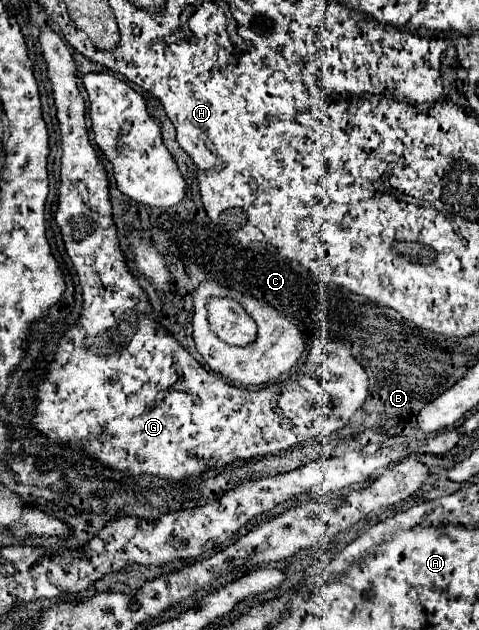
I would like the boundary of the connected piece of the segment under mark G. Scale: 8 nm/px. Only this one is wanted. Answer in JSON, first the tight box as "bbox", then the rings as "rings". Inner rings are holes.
{"bbox":[30,26,368,482],"rings":[[[50,26],[40,28],[38,42],[42,48],[42,58],[48,66],[48,80],[52,84],[56,118],[60,122],[60,142],[64,150],[58,212],[54,218],[60,226],[66,254],[72,260],[82,286],[82,312],[78,322],[70,326],[64,336],[60,336],[46,372],[36,382],[34,416],[30,426],[56,444],[68,446],[70,442],[78,442],[84,446],[86,454],[110,470],[132,476],[148,474],[168,482],[194,480],[210,468],[284,452],[306,440],[322,434],[330,436],[332,432],[342,430],[362,408],[368,396],[368,376],[344,344],[314,337],[306,366],[294,382],[284,382],[262,390],[246,390],[236,388],[204,370],[176,338],[172,338],[154,318],[148,318],[152,308],[146,292],[126,270],[124,256],[118,248],[117,229],[108,200],[108,176],[88,140],[84,122],[86,104],[76,86],[74,58],[66,42]]]}

